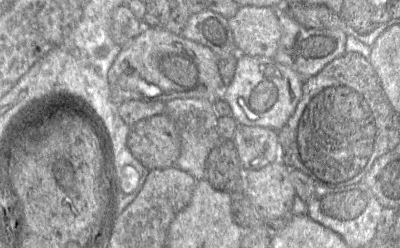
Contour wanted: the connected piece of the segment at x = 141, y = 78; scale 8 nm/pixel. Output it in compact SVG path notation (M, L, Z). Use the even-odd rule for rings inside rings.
M143 27L142 31L123 46L108 71L111 98L116 103L127 100L162 101L176 98L203 98L215 101L221 98L225 84L218 68L219 58L207 46L174 34L160 27Z

